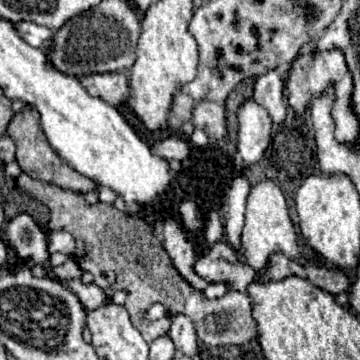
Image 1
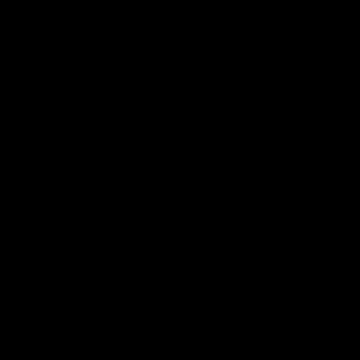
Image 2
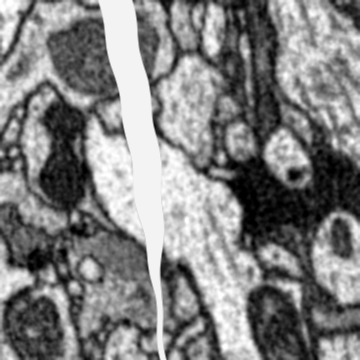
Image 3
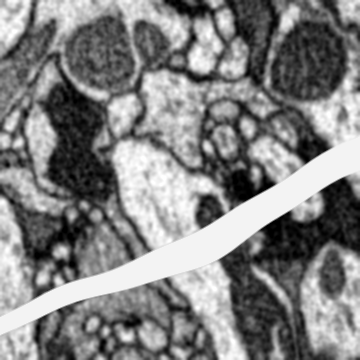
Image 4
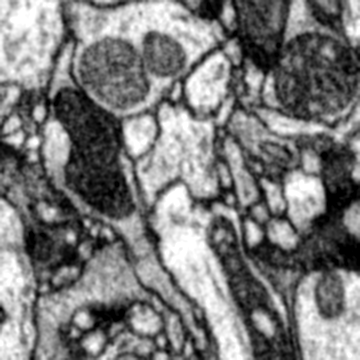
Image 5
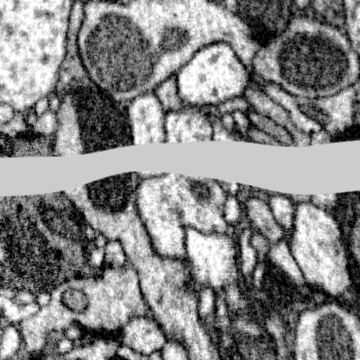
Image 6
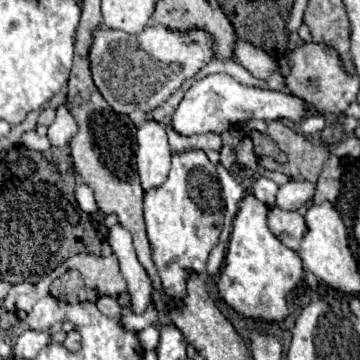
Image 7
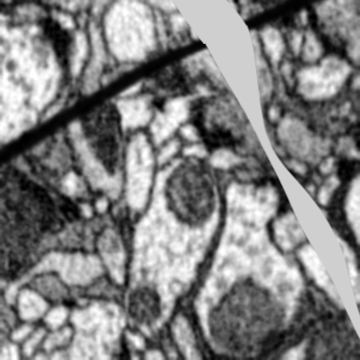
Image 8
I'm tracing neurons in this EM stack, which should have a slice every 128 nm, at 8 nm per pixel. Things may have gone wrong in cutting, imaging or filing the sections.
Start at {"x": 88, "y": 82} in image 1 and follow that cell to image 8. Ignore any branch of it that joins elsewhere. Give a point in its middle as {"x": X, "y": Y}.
{"x": 139, "y": 155}

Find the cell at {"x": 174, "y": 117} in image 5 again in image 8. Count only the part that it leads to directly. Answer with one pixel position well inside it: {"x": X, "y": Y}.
{"x": 170, "y": 243}

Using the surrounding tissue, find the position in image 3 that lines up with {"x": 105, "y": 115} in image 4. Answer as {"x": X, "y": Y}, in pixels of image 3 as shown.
{"x": 103, "y": 129}

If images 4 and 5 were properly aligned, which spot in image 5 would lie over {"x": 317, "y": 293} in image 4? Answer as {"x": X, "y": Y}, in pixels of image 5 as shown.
{"x": 314, "y": 287}

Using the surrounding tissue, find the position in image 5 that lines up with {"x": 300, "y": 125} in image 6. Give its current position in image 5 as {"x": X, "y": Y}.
{"x": 302, "y": 148}

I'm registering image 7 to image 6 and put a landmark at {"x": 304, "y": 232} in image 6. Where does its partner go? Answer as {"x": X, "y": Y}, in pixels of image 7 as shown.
{"x": 303, "y": 211}

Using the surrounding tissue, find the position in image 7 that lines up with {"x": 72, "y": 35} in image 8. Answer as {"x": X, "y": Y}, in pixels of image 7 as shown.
{"x": 74, "y": 15}

